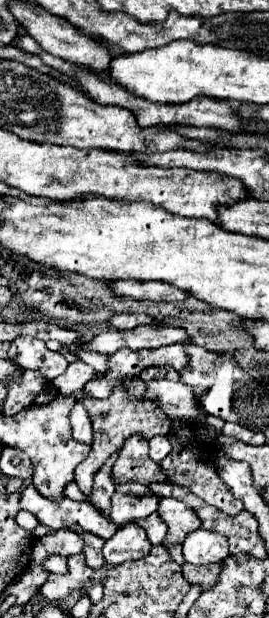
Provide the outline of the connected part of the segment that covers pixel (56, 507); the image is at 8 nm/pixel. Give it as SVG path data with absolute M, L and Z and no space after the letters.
M28 486L20 496L20 508L32 512L40 524L52 528L52 530L66 530L72 526L82 528L84 532L92 532L104 540L112 538L118 526L110 518L102 518L90 502L74 502L68 498L62 498L60 502L50 500L46 496L40 496L34 486Z

